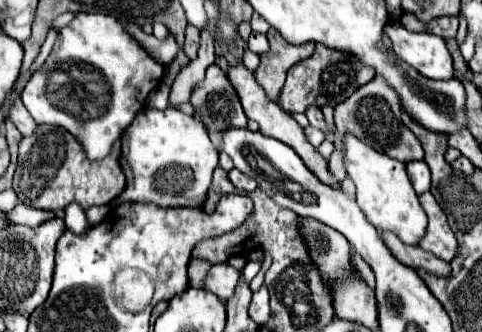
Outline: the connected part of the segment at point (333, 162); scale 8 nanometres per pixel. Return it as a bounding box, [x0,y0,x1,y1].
[329,144,345,182]

